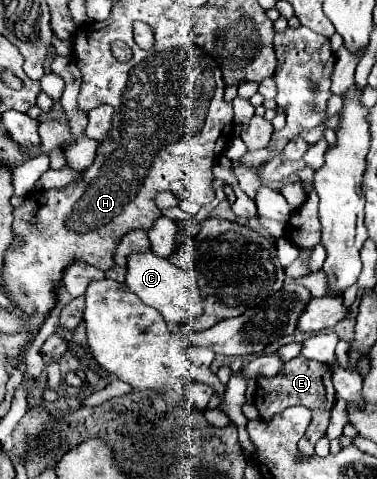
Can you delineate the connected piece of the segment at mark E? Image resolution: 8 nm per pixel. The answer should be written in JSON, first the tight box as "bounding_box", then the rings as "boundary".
{"bounding_box":[255,357,335,457],"boundary":[[[295,357],[291,361],[285,363],[285,369],[277,375],[277,377],[259,377],[257,379],[257,397],[255,397],[255,407],[261,413],[263,421],[269,421],[271,415],[275,415],[277,411],[291,407],[291,405],[303,405],[313,413],[311,425],[307,429],[307,433],[303,435],[301,443],[299,443],[299,451],[303,457],[311,457],[315,441],[319,437],[325,435],[327,425],[329,425],[329,417],[331,417],[331,407],[335,405],[335,389],[331,383],[331,373],[321,373],[321,363],[317,361],[309,361],[305,357]]]}

